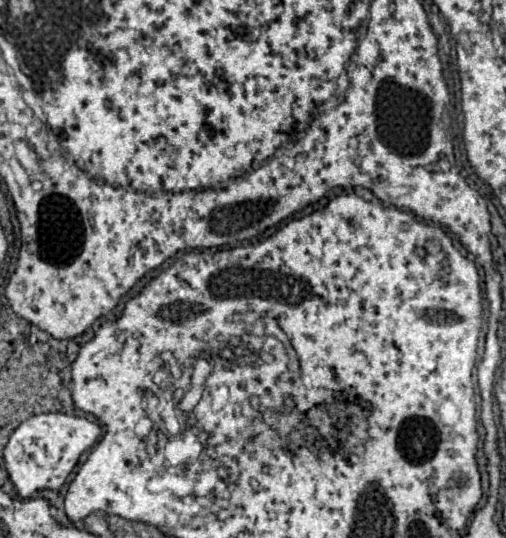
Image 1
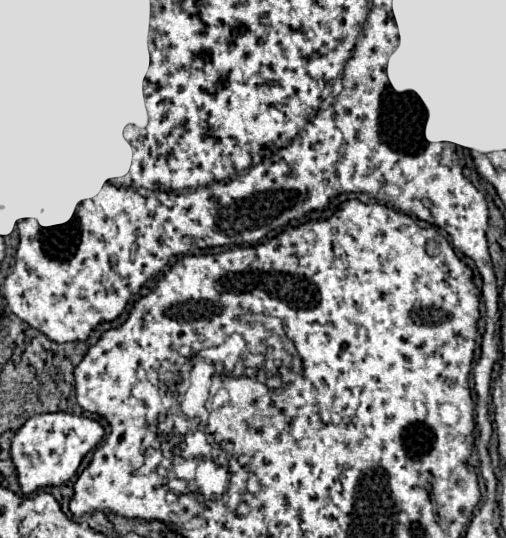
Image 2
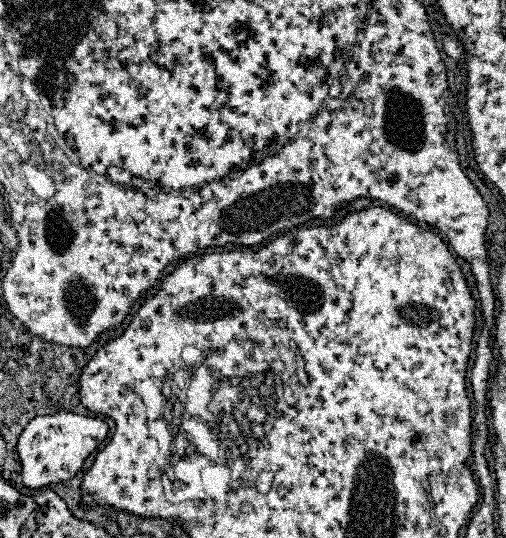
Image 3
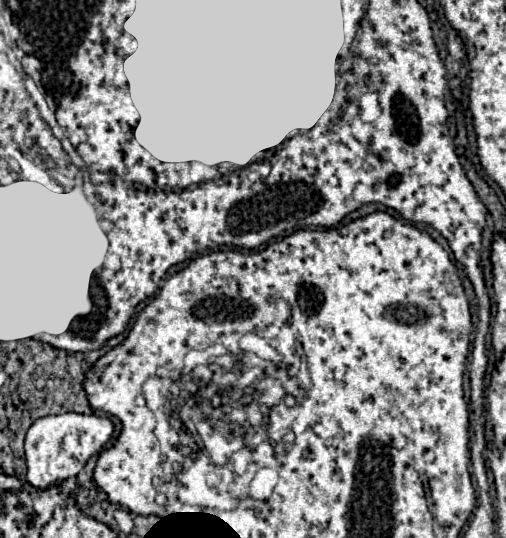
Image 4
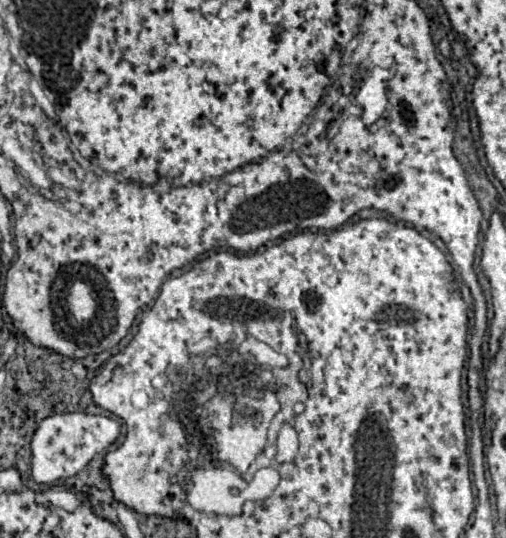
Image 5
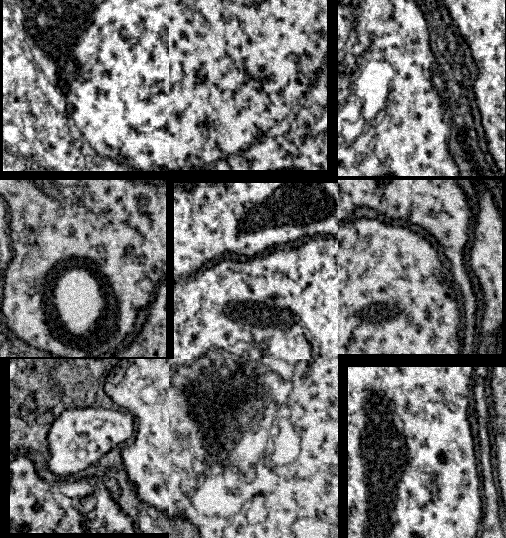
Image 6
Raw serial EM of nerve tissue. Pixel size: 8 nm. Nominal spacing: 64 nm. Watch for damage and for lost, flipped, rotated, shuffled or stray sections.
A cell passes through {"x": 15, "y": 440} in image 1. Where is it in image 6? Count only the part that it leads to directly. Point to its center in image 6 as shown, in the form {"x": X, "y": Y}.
{"x": 79, "y": 437}

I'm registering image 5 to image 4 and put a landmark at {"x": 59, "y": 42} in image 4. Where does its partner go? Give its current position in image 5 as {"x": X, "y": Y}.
{"x": 59, "y": 42}

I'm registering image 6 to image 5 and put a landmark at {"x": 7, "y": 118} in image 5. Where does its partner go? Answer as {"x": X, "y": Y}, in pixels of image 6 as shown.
{"x": 9, "y": 109}

